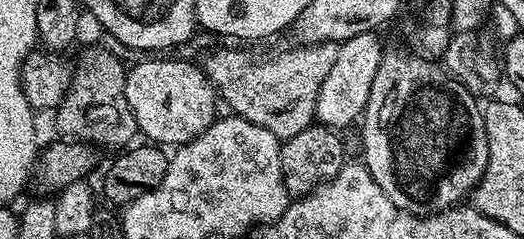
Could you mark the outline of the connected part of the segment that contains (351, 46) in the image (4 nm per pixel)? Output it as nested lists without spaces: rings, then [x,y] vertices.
[[[375,31],[363,32],[339,45],[338,58],[330,74],[326,74],[326,82],[322,82],[316,103],[316,120],[324,127],[344,130],[347,124],[363,117],[364,107],[370,98],[370,86],[374,86],[374,74],[378,74],[378,66],[385,54],[376,35]]]

